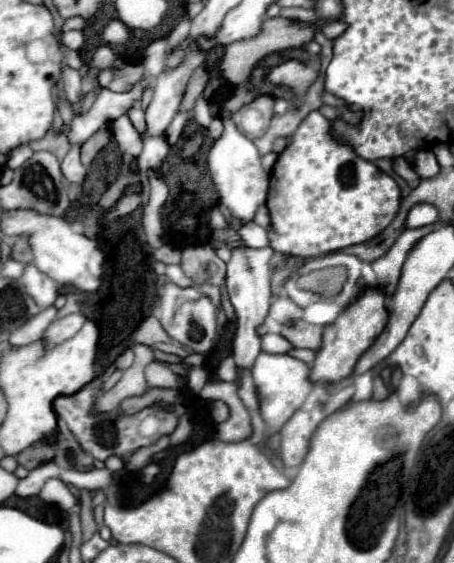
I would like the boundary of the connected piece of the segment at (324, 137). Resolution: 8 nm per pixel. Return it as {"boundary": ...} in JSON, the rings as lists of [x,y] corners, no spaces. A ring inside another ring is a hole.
{"boundary":[[[312,112],[296,128],[294,142],[278,156],[278,162],[270,174],[266,206],[270,208],[270,246],[288,256],[314,258],[328,252],[338,252],[380,234],[400,210],[400,188],[386,172],[360,158],[348,142],[334,138],[332,122],[328,118],[320,112]]]}

